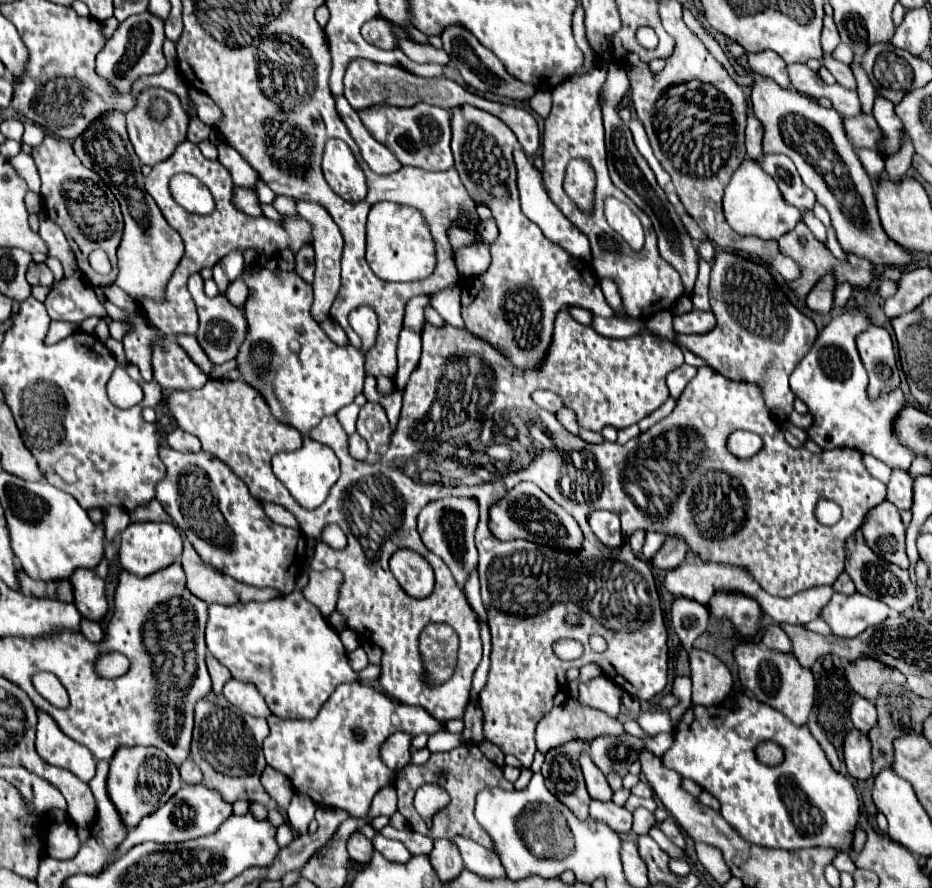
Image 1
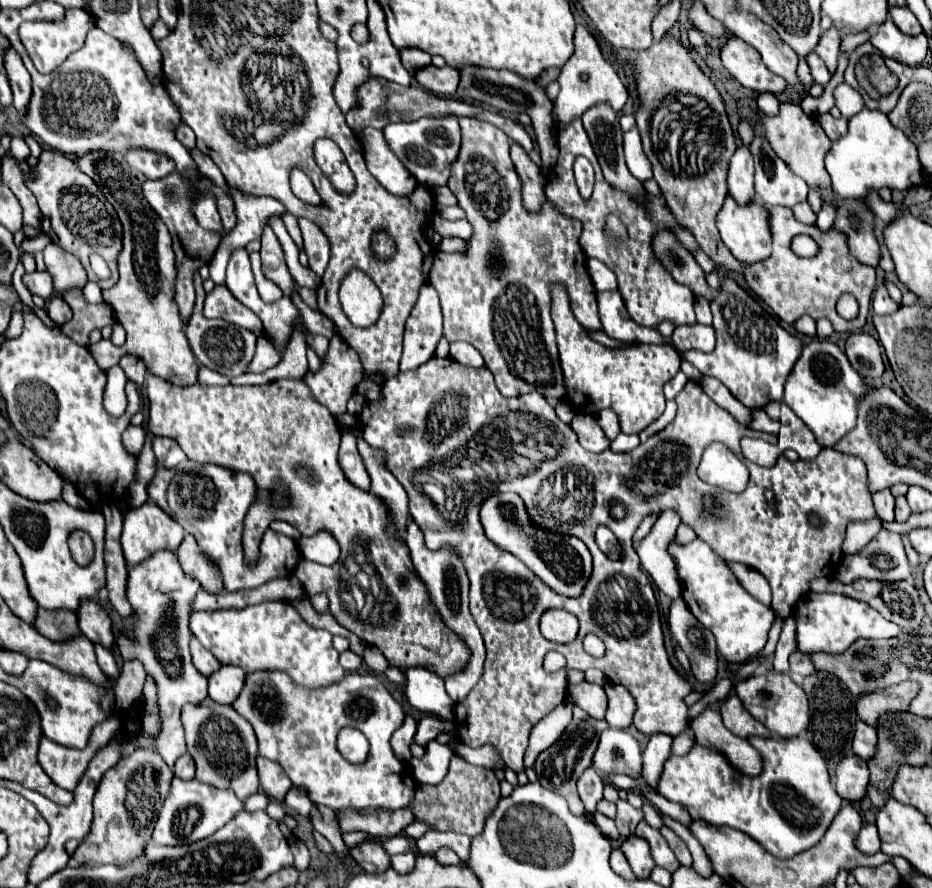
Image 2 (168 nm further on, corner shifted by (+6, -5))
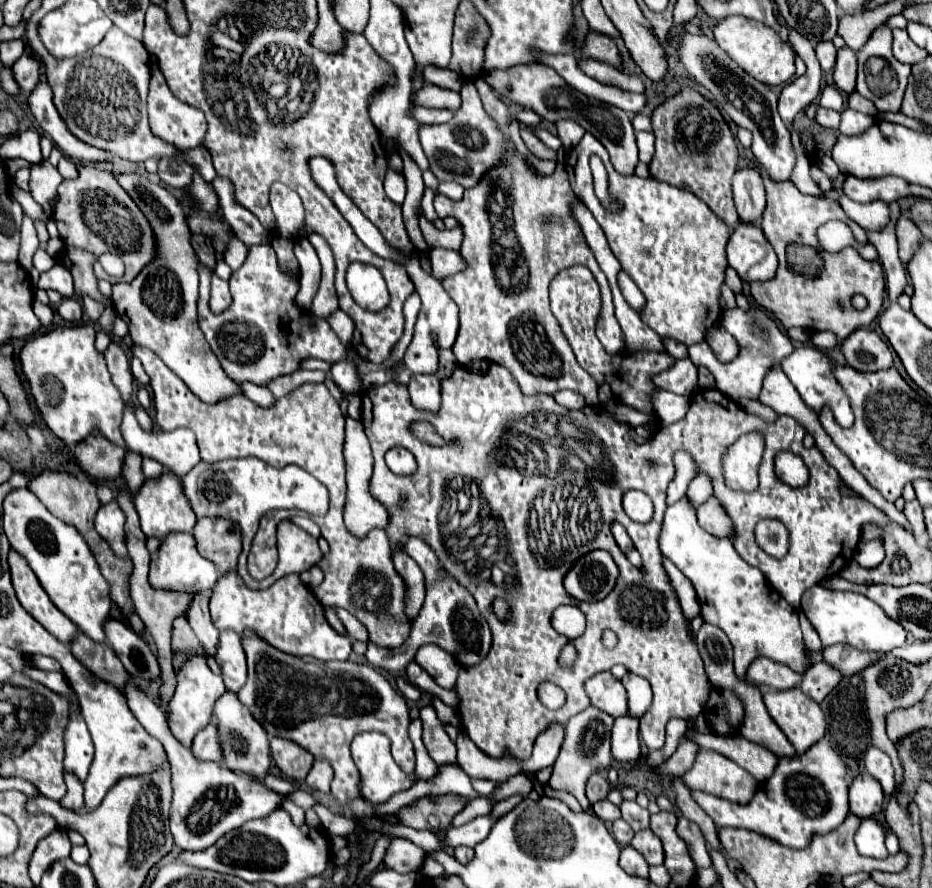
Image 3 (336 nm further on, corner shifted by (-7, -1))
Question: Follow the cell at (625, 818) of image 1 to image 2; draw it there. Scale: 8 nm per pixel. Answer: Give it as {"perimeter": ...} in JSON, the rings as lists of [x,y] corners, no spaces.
{"perimeter":[[[596,812],[596,814],[594,814],[594,822],[596,822],[596,826],[600,828],[600,832],[602,832],[606,838],[610,838],[610,840],[618,840],[620,834],[618,834],[616,824],[614,824],[612,818],[606,818],[604,814]]]}

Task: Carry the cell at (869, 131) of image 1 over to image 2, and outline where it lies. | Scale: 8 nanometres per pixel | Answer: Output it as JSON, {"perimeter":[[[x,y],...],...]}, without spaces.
{"perimeter":[[[822,114],[816,120],[820,122],[822,130],[826,132],[826,136],[830,140],[842,138],[846,134],[846,130],[848,130],[848,120],[846,118],[832,118],[832,114]]]}

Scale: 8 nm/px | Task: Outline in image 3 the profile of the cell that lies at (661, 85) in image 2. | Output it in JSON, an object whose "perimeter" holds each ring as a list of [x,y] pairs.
{"perimeter":[[[687,86],[655,108],[651,124],[655,134],[655,156],[649,164],[651,176],[693,192],[715,212],[719,220],[733,228],[733,224],[739,222],[739,216],[733,204],[732,178],[741,156],[737,140],[721,110],[695,88]]]}

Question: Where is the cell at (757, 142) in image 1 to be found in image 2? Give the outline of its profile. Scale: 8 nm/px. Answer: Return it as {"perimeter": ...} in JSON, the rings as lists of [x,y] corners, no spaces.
{"perimeter":[[[738,146],[736,154],[730,160],[728,170],[728,196],[736,200],[736,204],[746,206],[754,202],[754,162],[752,154],[746,146]]]}

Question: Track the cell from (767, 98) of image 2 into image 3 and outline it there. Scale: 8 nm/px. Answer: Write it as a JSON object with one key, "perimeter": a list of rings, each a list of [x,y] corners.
{"perimeter":[[[792,128],[791,131],[791,140],[793,142],[793,146],[795,146],[795,151],[797,152],[797,162],[793,172],[791,173],[791,181],[803,194],[809,194],[815,197],[823,196],[824,193],[811,178],[810,160],[805,157],[800,143],[800,136],[796,133],[794,128]]]}

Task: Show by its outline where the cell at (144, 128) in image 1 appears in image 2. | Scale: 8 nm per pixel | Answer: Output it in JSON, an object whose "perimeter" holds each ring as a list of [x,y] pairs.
{"perimeter":[[[128,150],[124,158],[128,166],[140,170],[148,180],[160,180],[174,172],[174,162],[168,156],[150,150]]]}

